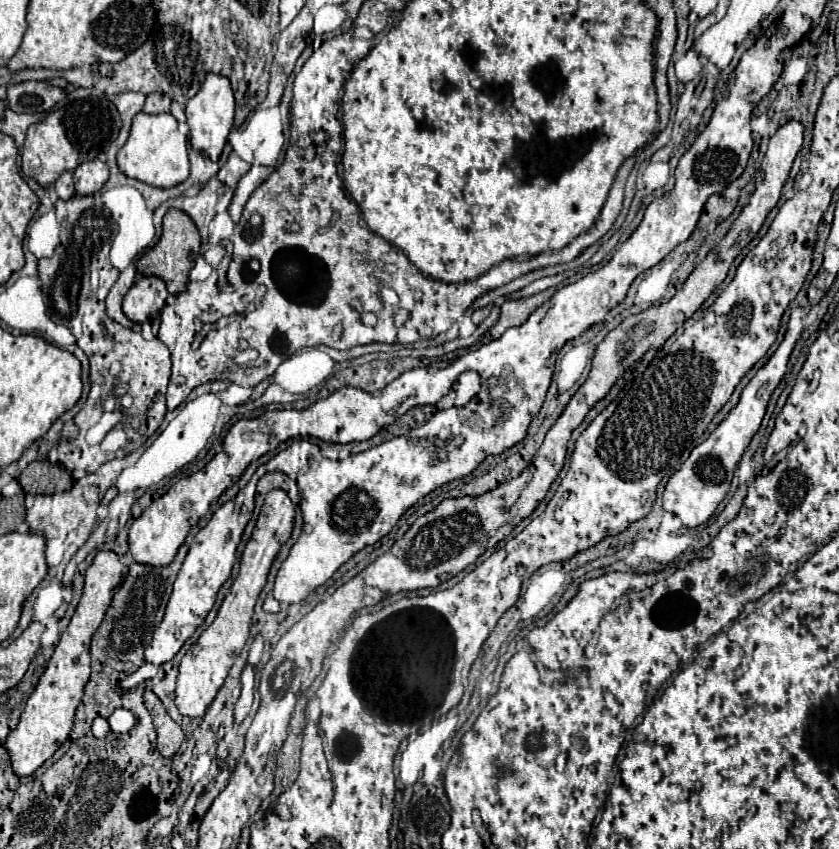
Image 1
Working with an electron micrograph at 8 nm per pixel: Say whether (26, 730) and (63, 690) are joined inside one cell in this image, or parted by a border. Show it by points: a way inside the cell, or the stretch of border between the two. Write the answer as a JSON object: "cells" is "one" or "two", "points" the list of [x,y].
{"cells":"one","points":[[44,709]]}

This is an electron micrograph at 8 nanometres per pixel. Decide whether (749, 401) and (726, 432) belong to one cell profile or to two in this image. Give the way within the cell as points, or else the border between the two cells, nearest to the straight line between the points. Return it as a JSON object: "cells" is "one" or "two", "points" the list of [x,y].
{"cells":"one","points":[[742,421]]}

